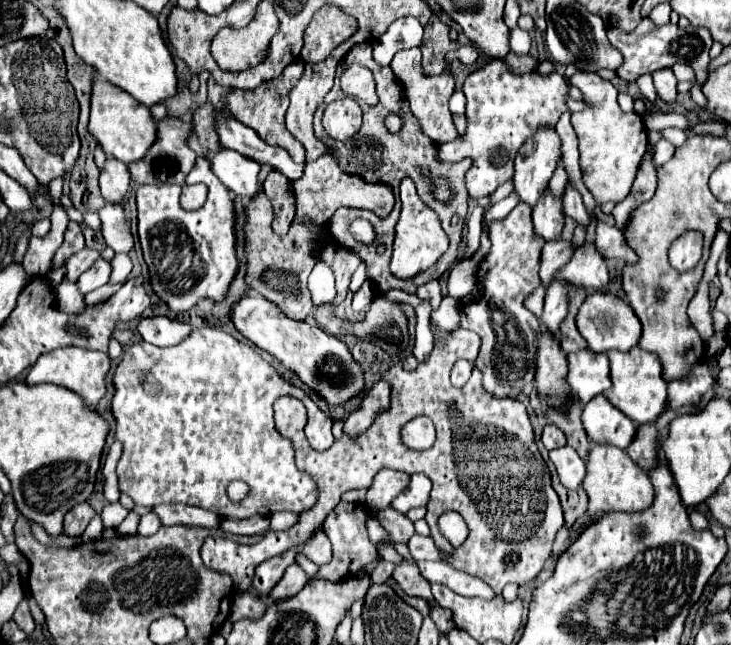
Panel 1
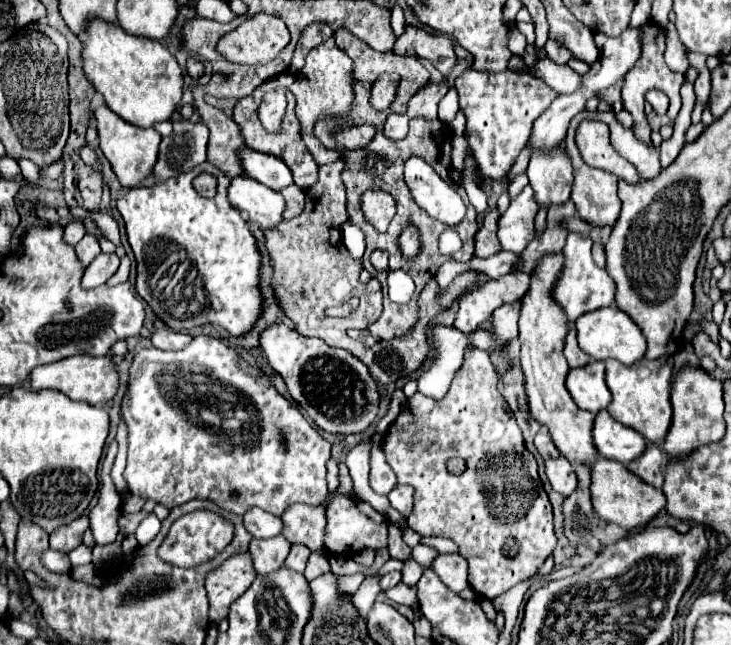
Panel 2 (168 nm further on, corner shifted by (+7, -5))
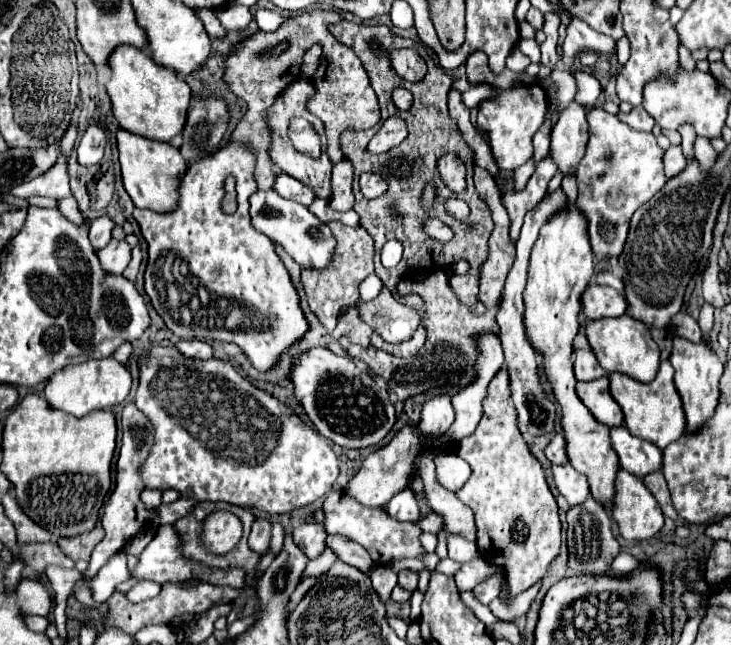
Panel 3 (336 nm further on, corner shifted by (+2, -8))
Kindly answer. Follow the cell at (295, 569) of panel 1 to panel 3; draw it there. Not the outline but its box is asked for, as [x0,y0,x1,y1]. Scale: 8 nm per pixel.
[293,523,327,559]

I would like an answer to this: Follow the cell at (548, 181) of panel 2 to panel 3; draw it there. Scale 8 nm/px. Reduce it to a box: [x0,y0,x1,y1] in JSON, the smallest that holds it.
[551,101,587,175]

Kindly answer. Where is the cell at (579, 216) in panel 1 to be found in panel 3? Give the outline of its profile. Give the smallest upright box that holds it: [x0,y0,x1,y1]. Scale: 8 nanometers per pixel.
[581,285,627,319]

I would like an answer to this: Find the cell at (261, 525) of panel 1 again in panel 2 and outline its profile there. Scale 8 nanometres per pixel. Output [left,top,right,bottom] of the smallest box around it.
[244,507,282,538]

